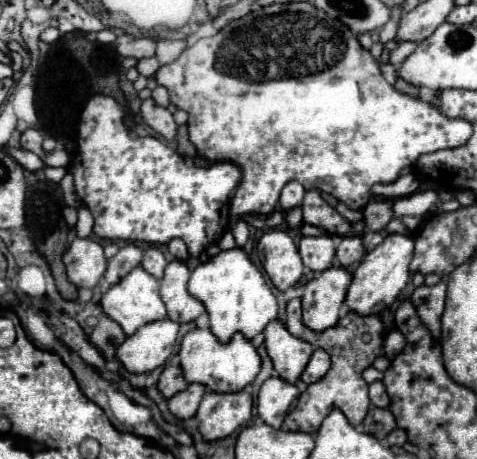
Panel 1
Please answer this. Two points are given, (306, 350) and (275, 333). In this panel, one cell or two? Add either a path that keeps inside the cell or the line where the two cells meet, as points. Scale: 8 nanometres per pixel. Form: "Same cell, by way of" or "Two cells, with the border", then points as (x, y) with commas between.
Same cell, by way of (300, 345), (286, 336)

